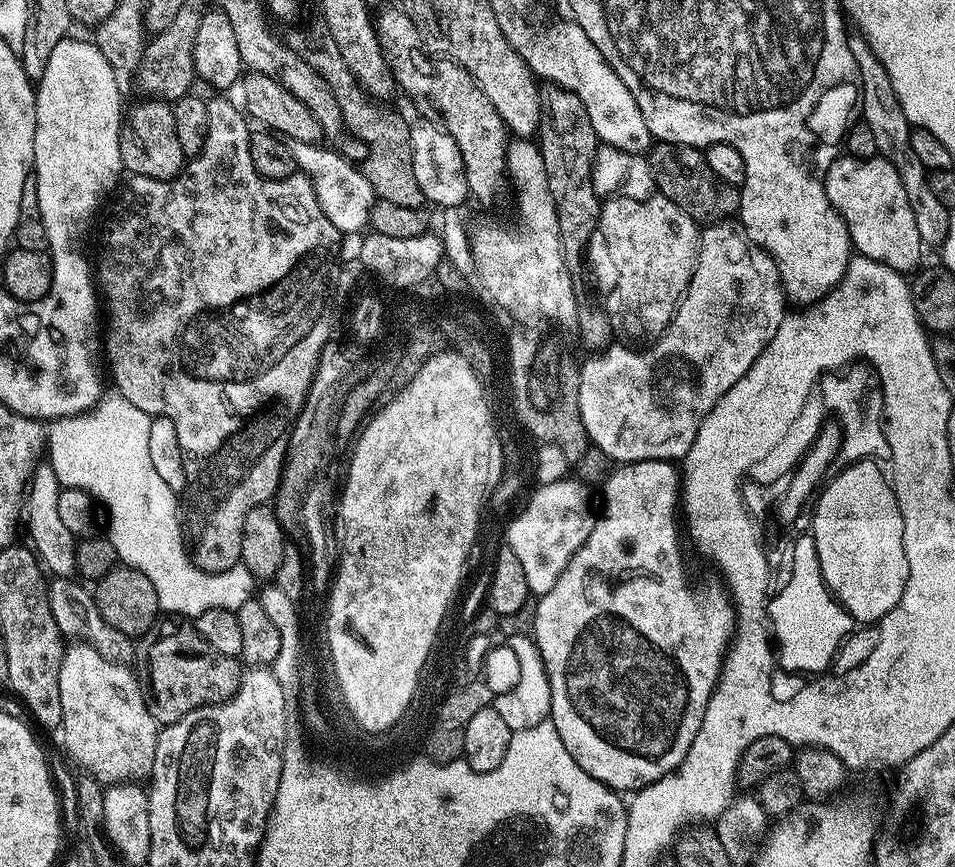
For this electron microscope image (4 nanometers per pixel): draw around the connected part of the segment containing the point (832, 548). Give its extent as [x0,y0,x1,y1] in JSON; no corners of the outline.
[813,464,909,624]

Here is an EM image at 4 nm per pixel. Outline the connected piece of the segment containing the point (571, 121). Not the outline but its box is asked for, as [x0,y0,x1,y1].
[538,86,614,346]

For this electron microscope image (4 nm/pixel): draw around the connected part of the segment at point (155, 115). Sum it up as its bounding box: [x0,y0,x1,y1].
[120,98,186,180]

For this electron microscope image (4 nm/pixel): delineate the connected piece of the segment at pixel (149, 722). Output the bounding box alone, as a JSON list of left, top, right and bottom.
[58,642,158,782]

